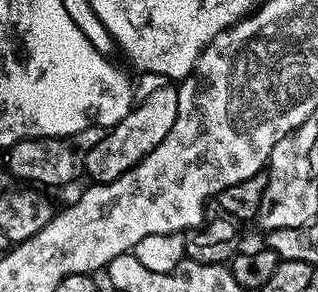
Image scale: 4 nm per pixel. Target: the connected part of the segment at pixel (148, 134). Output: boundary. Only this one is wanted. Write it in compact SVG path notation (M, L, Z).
M161 84L158 90L153 90L141 103L134 105L129 114L118 126L112 127L91 148L91 152L85 154L84 173L90 174L94 183L113 182L119 176L123 176L132 166L137 165L142 158L148 156L151 151L171 132L171 124L175 124L177 115L177 86L173 84Z

